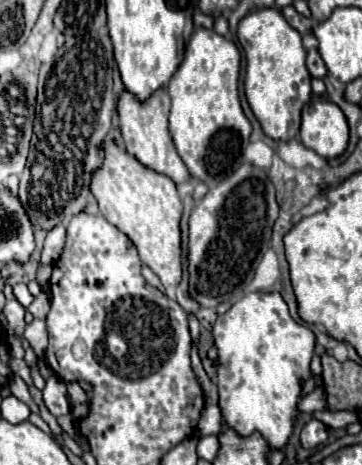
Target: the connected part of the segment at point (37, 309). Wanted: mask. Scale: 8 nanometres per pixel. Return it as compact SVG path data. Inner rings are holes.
M42 291L42 293L34 299L34 303L28 307L28 311L30 311L34 317L38 317L38 319L44 319L44 317L48 315L48 309L50 309L50 295L48 295L48 291Z

